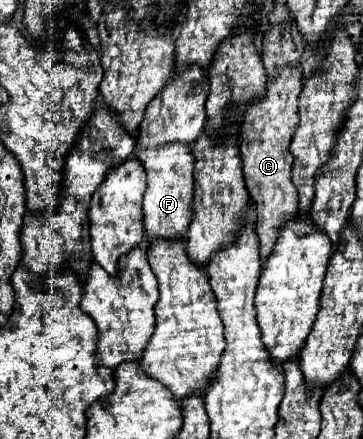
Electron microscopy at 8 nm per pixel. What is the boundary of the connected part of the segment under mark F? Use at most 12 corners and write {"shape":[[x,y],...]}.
{"shape":[[190,145],[144,149],[146,237],[180,239],[192,221]]}

